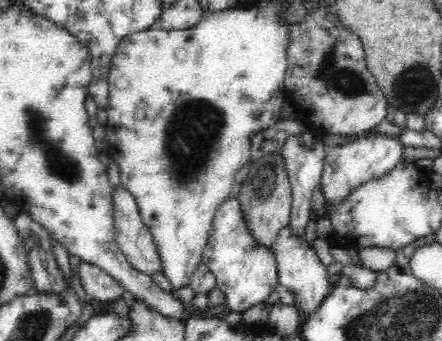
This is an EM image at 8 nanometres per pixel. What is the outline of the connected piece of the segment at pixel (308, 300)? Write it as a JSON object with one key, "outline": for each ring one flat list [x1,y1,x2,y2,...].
{"outline":[[290,225,284,226,278,232,276,240,271,246,277,266,278,283,292,291,293,306,296,307,300,316,310,316,327,298,332,290,333,278,328,275,326,265,322,264,312,243,308,243,304,235,292,235]]}

